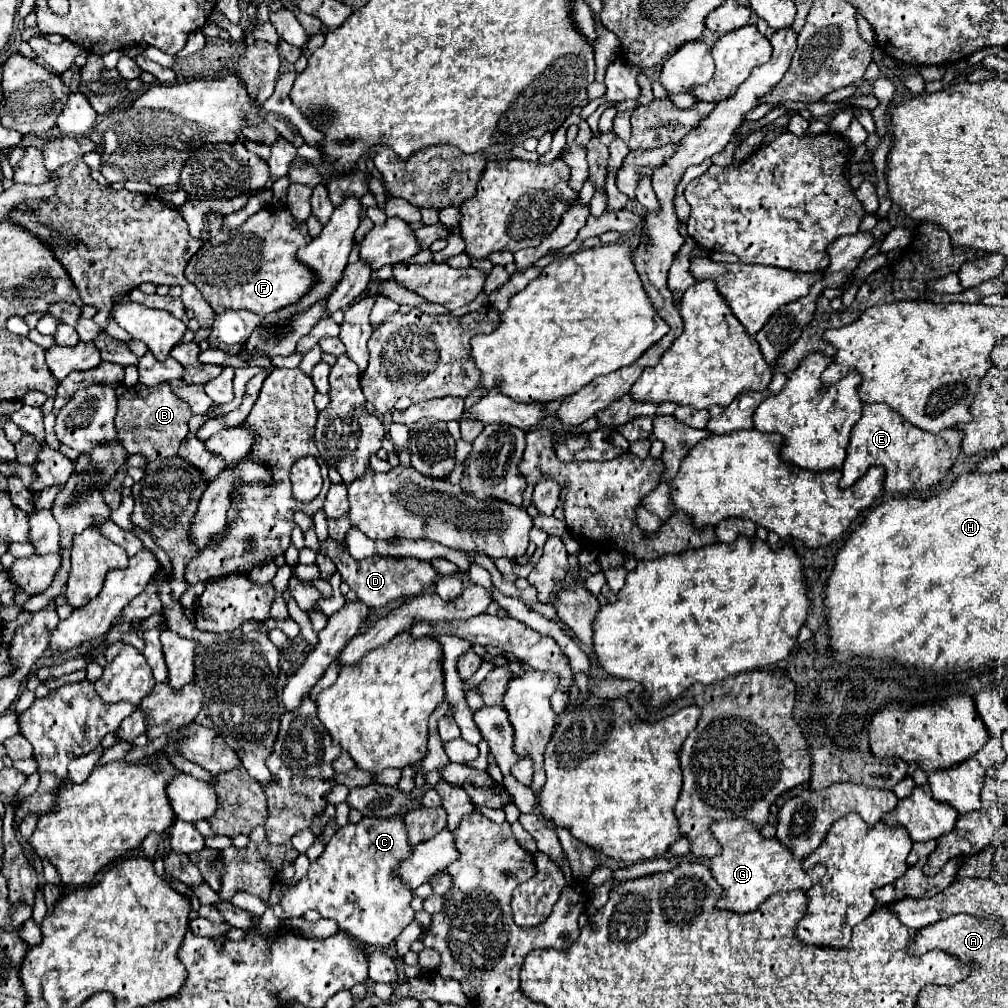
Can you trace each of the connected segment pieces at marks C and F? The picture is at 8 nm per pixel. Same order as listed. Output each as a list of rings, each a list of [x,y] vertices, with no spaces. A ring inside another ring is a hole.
[[[400,816],[388,820],[362,818],[358,824],[346,824],[330,838],[318,860],[310,864],[300,884],[286,890],[280,906],[288,918],[318,910],[322,918],[336,920],[344,932],[352,932],[352,936],[374,948],[384,948],[392,944],[414,918],[410,888],[404,888],[404,884],[398,884],[392,876],[396,864],[404,860],[410,850]]]
[[[266,206],[236,230],[224,228],[222,216],[216,214],[208,214],[208,224],[210,240],[196,252],[196,256],[192,256],[184,276],[202,292],[216,314],[224,310],[250,310],[258,316],[266,316],[268,312],[294,304],[308,292],[312,278],[304,264],[296,264],[292,256],[300,246],[308,244],[310,236],[306,224],[296,228],[288,208],[280,210]]]

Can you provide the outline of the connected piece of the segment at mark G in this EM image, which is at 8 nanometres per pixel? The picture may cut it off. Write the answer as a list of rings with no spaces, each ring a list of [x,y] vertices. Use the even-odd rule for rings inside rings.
[[[720,820],[710,826],[712,836],[720,842],[722,854],[714,856],[708,862],[708,868],[714,876],[714,880],[722,886],[722,898],[716,902],[716,908],[730,910],[738,914],[754,912],[768,896],[776,892],[792,892],[802,890],[806,892],[810,886],[814,886],[820,876],[824,876],[824,866],[814,866],[812,870],[802,870],[802,860],[796,860],[776,838],[762,838],[748,820]]]

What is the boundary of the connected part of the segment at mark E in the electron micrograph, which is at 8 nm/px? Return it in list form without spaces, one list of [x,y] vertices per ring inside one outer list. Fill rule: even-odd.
[[[866,404],[862,408],[862,418],[856,422],[850,434],[848,456],[842,466],[840,488],[850,488],[858,478],[862,478],[870,466],[882,466],[886,470],[884,490],[886,492],[924,492],[946,478],[952,470],[962,444],[962,432],[958,428],[948,428],[944,432],[932,434],[912,426],[888,404]],[[916,468],[920,474],[910,478],[910,470]]]

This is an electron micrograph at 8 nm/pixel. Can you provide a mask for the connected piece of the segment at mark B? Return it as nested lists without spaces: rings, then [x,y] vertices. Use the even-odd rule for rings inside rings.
[[[136,384],[126,388],[124,394],[118,398],[118,412],[114,418],[116,432],[130,454],[142,454],[148,462],[170,458],[176,454],[178,446],[188,434],[188,420],[192,412],[190,406],[180,400],[170,384],[158,384],[156,388]]]

